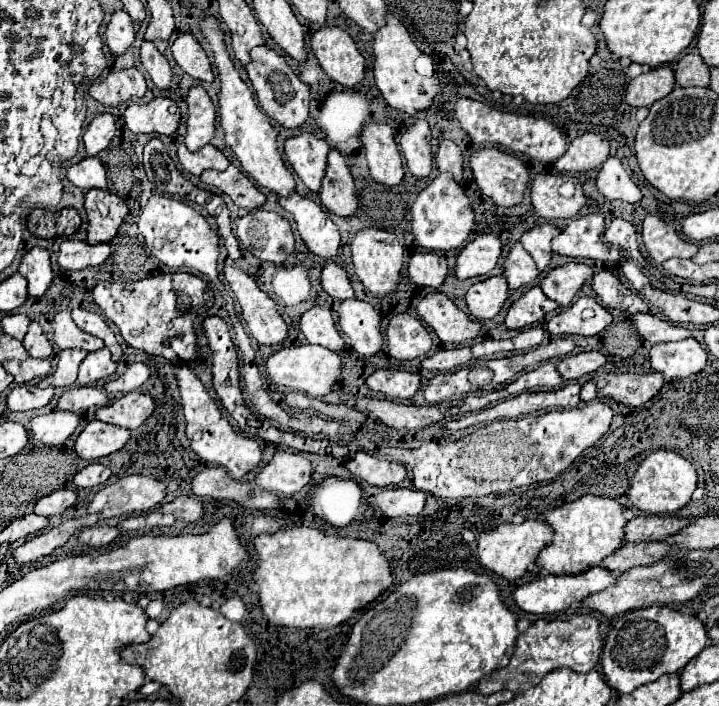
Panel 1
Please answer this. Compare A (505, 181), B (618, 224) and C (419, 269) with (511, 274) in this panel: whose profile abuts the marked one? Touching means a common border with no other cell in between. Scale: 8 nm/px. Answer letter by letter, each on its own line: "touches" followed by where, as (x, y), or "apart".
A: apart
B: apart
C: apart

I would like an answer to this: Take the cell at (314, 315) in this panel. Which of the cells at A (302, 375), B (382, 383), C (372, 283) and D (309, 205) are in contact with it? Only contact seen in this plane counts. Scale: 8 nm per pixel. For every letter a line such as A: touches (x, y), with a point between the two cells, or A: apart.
A: touches (321, 345)
B: apart
C: apart
D: apart

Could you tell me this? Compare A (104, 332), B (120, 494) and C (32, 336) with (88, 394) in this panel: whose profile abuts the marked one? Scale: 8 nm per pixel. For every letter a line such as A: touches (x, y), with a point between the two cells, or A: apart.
A: apart
B: apart
C: apart

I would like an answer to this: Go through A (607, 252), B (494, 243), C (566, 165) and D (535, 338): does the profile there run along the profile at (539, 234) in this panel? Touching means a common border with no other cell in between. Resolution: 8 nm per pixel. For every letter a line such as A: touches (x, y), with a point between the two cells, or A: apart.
A: touches (552, 240)
B: apart
C: apart
D: apart

